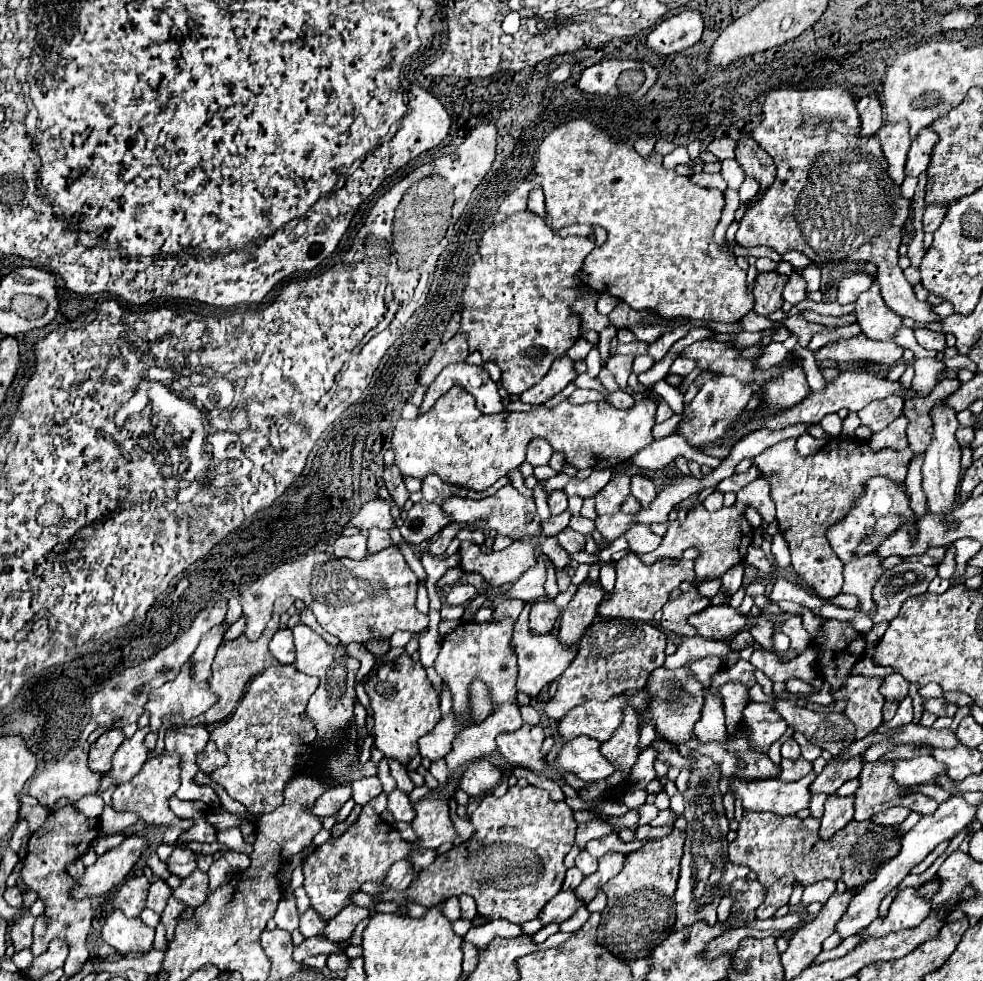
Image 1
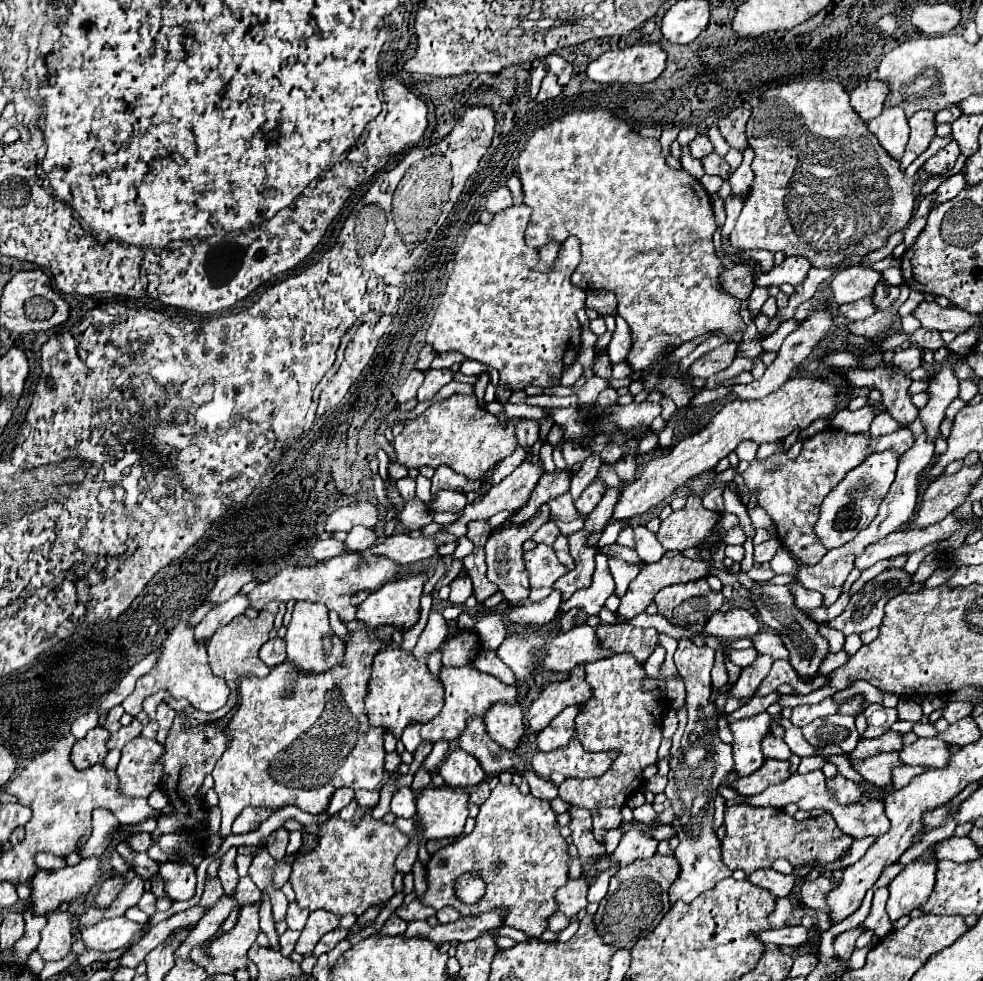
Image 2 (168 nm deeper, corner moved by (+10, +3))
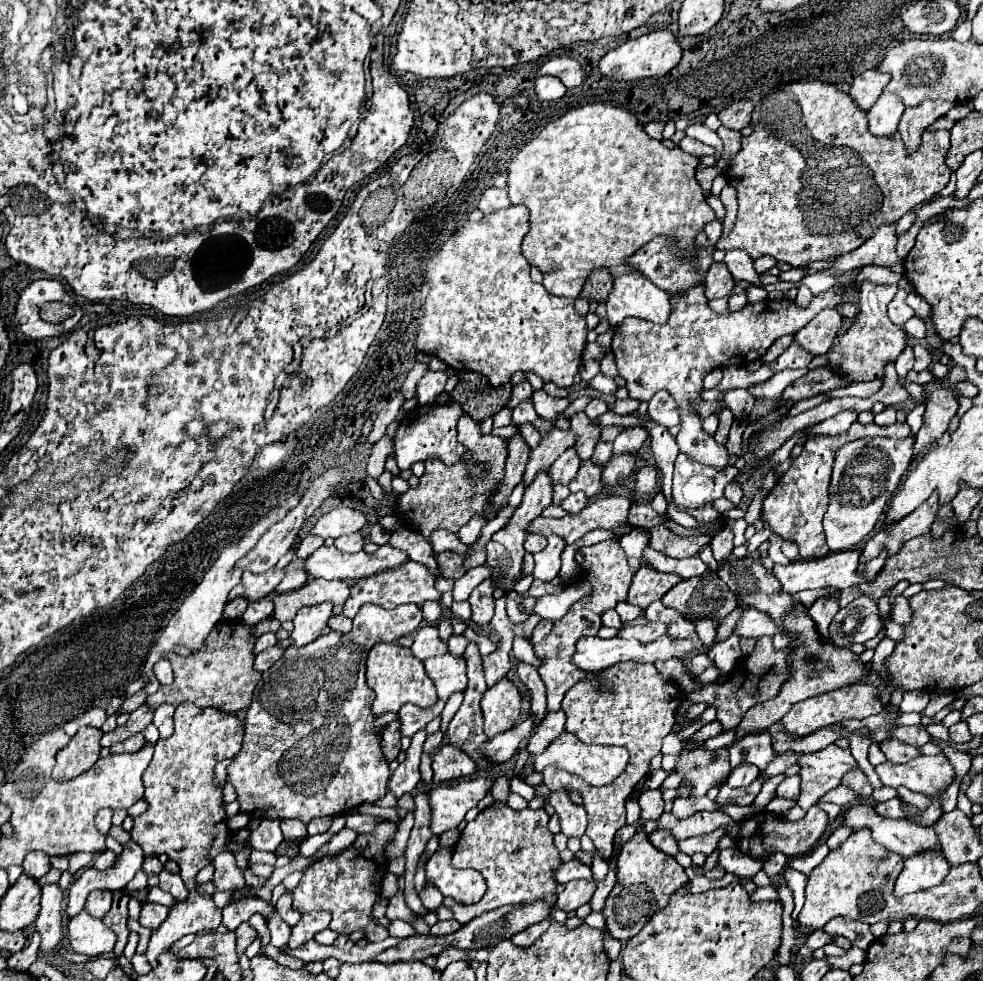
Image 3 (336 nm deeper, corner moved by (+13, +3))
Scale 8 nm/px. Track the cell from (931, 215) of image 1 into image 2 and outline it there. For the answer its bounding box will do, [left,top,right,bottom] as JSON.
[934,172,966,204]

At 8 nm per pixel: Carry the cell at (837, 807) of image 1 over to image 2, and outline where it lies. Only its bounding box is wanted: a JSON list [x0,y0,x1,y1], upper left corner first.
[828,774,862,804]

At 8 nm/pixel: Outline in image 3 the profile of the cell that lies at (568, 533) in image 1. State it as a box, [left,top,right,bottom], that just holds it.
[525,534,547,554]

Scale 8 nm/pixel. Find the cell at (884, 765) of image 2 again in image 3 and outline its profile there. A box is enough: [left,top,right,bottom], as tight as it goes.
[797,744,857,810]

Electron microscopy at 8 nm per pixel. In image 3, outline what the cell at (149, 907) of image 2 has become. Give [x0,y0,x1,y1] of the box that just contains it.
[139,902,169,930]

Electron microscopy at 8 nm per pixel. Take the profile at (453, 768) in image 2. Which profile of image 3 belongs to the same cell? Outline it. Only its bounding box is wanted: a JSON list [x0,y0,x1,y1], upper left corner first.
[433,744,477,784]

